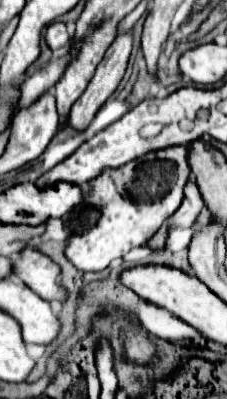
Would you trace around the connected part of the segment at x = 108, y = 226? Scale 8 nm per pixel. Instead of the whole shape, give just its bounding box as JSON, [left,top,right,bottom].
[64,146,190,272]

